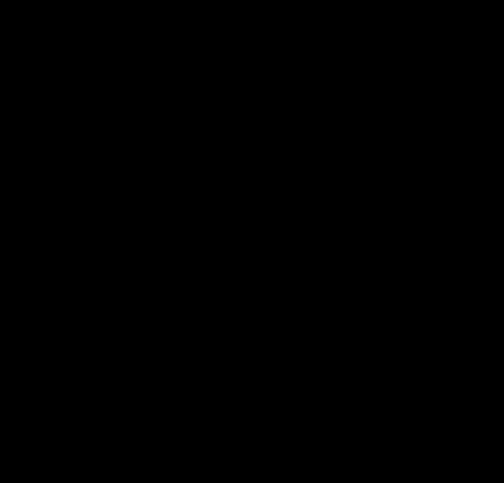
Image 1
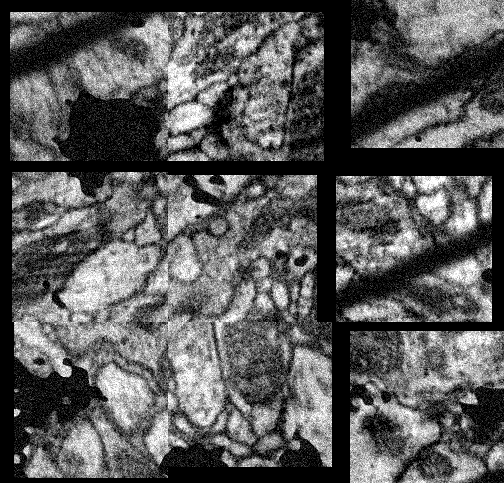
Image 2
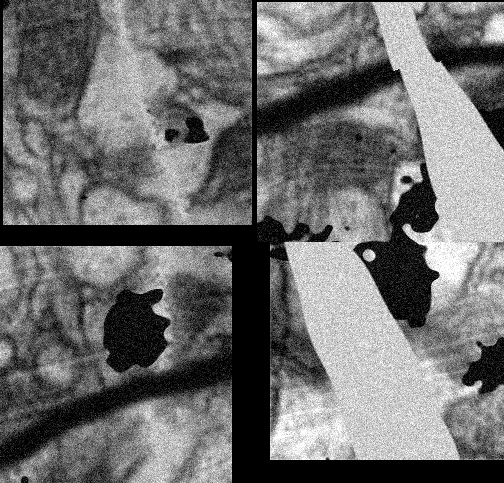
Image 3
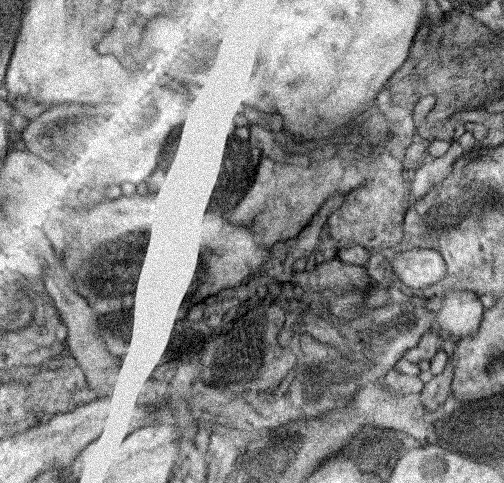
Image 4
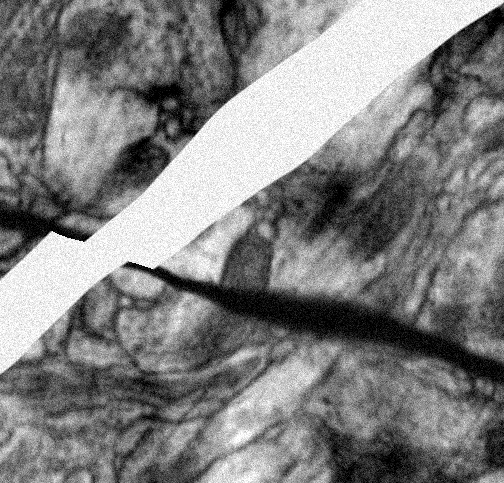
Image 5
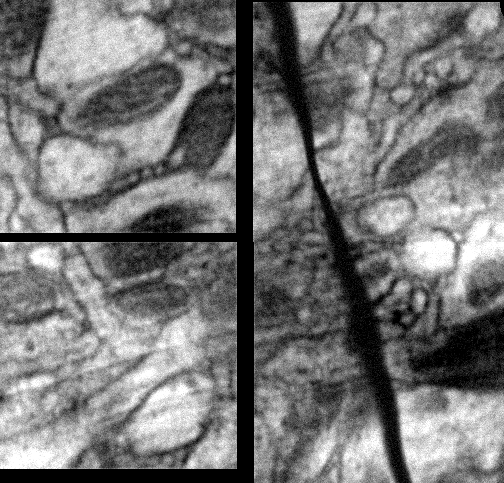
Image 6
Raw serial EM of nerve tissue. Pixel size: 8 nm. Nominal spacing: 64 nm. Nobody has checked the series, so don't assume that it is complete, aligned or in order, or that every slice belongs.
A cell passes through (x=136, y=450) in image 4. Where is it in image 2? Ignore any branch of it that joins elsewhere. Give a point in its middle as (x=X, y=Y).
(x=117, y=270)

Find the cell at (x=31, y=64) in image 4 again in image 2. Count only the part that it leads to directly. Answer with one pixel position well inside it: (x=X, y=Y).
(x=360, y=440)

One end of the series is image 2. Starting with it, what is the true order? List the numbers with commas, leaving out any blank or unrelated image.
2, 5, 3, 6, 4

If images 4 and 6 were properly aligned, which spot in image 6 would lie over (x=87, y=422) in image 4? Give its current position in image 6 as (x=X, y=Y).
(x=123, y=394)

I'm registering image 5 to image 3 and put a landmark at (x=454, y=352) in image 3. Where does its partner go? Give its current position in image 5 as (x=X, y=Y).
(x=363, y=227)

